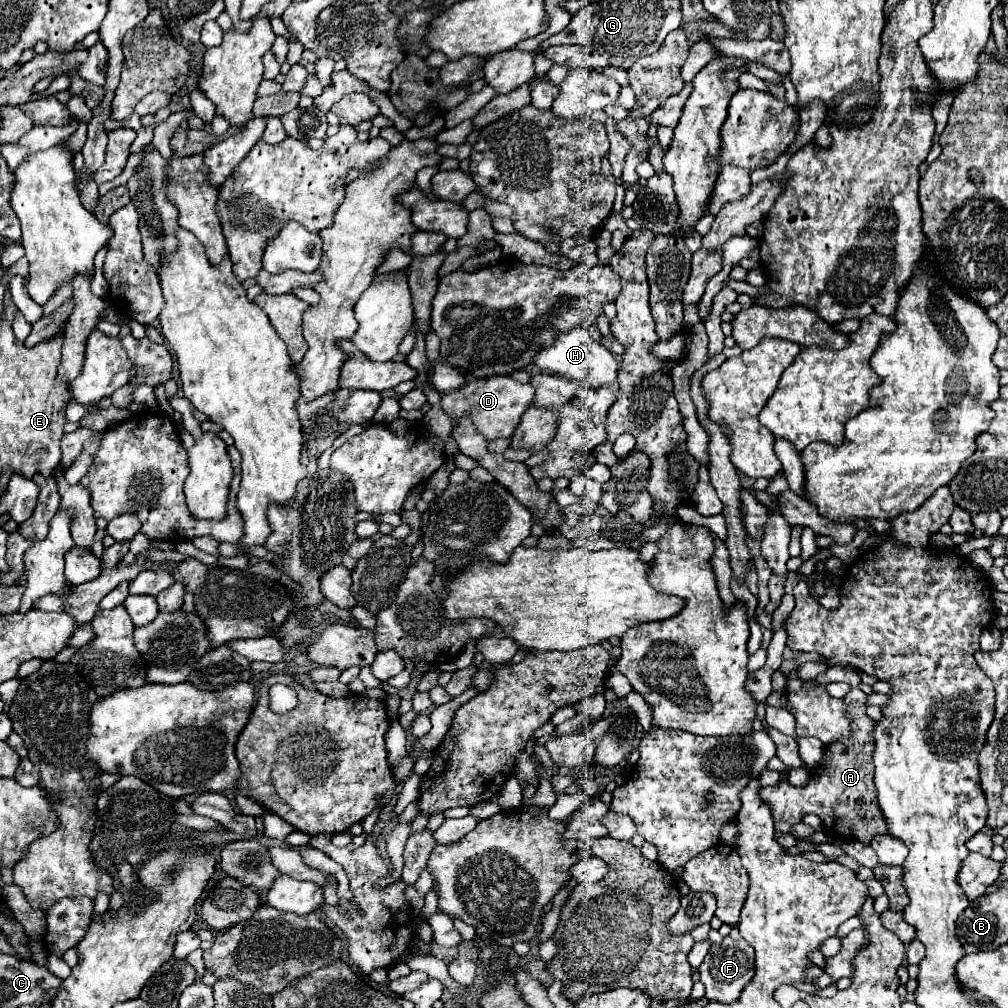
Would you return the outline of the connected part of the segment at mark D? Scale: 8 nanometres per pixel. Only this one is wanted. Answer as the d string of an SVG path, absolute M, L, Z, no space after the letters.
M496 376L496 378L472 380L452 392L446 392L442 396L442 408L446 414L452 416L452 420L458 420L462 414L470 414L478 432L490 442L496 438L512 436L514 428L520 422L520 416L532 404L532 398L534 398L534 388L530 384L516 382L510 376Z

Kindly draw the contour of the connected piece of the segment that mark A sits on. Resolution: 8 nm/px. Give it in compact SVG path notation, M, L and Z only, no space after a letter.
M852 688L844 702L848 706L848 712L852 714L852 738L848 742L834 742L832 746L826 746L822 762L818 764L816 776L810 778L810 782L804 788L797 788L784 782L778 782L776 786L766 786L760 790L764 794L764 802L772 806L772 816L776 830L782 834L788 834L794 824L802 822L804 814L816 814L824 822L824 830L832 836L844 836L844 838L856 838L864 844L870 844L874 836L886 834L888 824L884 820L884 814L878 806L876 788L872 788L874 778L874 720L866 714L868 708L868 696L860 688Z

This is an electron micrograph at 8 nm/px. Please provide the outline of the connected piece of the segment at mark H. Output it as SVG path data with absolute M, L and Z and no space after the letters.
M574 328L566 334L558 334L558 338L554 340L554 344L550 344L548 348L544 348L536 358L534 364L542 370L542 372L550 372L556 376L564 376L568 380L578 382L584 388L602 388L608 386L612 382L616 382L616 374L618 374L618 360L616 356L604 348L600 342L592 340L588 336L588 332L584 328Z

